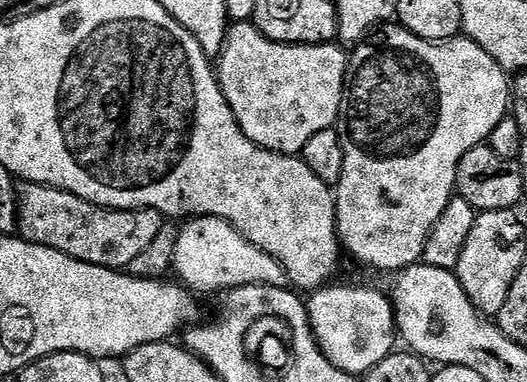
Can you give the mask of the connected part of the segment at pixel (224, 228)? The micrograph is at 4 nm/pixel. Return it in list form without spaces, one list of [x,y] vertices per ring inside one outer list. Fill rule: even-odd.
[[[198,216],[187,221],[178,234],[178,247],[174,249],[174,262],[172,272],[177,276],[179,283],[193,293],[217,292],[223,294],[229,288],[241,288],[242,286],[254,286],[255,284],[276,284],[278,278],[278,265],[266,250],[258,250],[254,242],[250,242],[230,222],[213,216]]]

